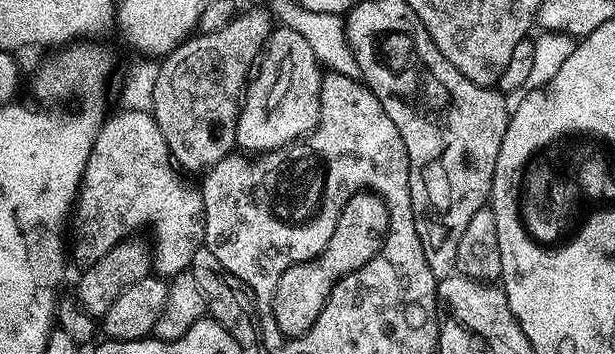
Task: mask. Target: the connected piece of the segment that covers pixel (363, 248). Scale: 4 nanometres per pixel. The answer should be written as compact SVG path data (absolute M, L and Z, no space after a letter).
M359 192L342 207L326 249L313 259L287 267L279 275L272 291L270 316L285 338L299 338L315 324L336 284L344 276L364 267L378 253L387 225L388 213L383 200L372 192Z

